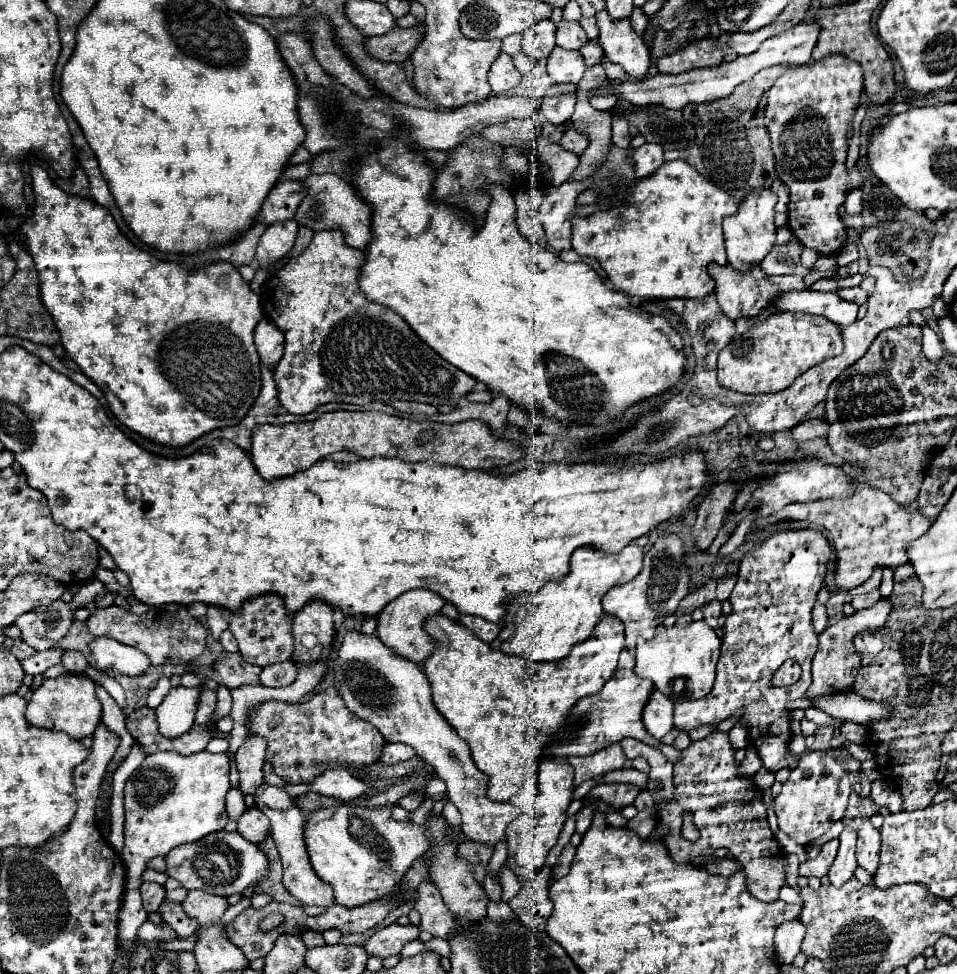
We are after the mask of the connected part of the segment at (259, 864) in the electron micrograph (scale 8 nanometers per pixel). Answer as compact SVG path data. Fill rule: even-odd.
M218 830L212 832L192 844L182 844L166 856L170 878L176 878L186 890L204 890L216 896L232 896L242 894L250 886L258 886L268 878L268 856L252 842L248 842L240 832Z

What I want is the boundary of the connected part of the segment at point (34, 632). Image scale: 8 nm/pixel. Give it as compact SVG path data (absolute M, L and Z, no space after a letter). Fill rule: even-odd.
M62 600L52 602L44 608L34 608L16 618L16 626L22 630L22 640L36 650L48 650L58 644L62 636L66 636L72 624L72 604Z

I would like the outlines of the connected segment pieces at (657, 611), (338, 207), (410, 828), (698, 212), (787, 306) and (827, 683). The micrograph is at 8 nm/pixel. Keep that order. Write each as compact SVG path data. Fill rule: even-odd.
M664 532L656 544L644 556L644 566L640 574L604 594L602 606L604 612L614 614L622 620L626 632L626 648L634 652L638 638L652 638L658 624L662 624L664 616L676 612L678 602L688 594L690 588L690 570L682 564L682 540L674 532Z
M310 174L308 178L302 180L304 182L304 190L306 190L306 198L300 204L298 214L294 216L294 220L300 226L308 226L314 232L318 230L340 230L346 238L346 244L358 250L364 250L370 242L370 216L372 210L366 202L362 202L354 188L350 184L346 184L340 176L336 174Z
M352 800L312 810L304 824L304 842L314 872L332 886L336 902L346 908L390 892L408 870L408 864L432 848L426 824L394 820L392 804L366 808Z
M684 160L664 162L654 174L646 178L626 180L612 176L598 188L586 188L576 200L576 208L590 204L606 204L606 210L596 210L590 216L574 214L572 220L572 248L580 256L594 256L604 268L614 290L626 292L628 296L638 296L642 300L666 300L666 298L704 298L714 292L714 280L708 276L706 266L710 262L726 264L722 218L736 212L738 202L728 196L722 188L716 188L710 180L696 172Z
M814 290L782 292L782 296L778 296L774 304L768 306L768 310L770 308L778 312L802 312L802 314L826 316L828 320L840 326L852 324L858 314L858 304L840 300L836 292L814 292Z
M880 598L874 606L866 608L866 610L856 610L850 616L844 616L842 620L838 620L836 624L828 626L822 634L820 634L820 644L818 644L818 652L812 660L812 684L806 692L806 698L812 702L814 698L820 698L824 694L838 694L846 688L850 688L854 684L854 678L862 666L862 656L860 652L854 648L852 640L856 634L860 632L872 632L878 628L884 628L888 614L892 610L892 602L890 598Z

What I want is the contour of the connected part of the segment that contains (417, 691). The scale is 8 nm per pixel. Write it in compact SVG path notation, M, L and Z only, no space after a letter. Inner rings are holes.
M348 630L338 650L338 658L332 662L332 672L338 694L352 714L374 724L386 742L408 744L422 760L434 766L436 776L446 782L448 798L462 814L462 830L466 838L490 846L504 840L504 828L520 814L520 810L508 802L494 802L486 796L488 776L476 768L468 744L436 710L430 682L416 662L398 656L392 648L384 646L376 634Z

